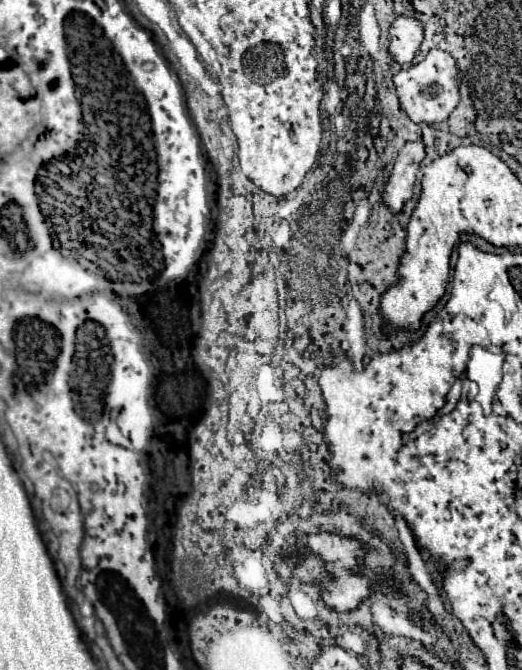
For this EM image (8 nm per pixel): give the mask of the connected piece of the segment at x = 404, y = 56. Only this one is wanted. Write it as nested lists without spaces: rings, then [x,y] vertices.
[[[397,17],[389,27],[389,55],[401,65],[409,65],[419,51],[421,39],[423,31],[417,19]]]

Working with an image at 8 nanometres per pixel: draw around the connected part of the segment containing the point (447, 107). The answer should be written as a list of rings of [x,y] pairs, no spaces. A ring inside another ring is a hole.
[[[433,49],[425,55],[425,59],[417,65],[411,65],[409,69],[403,69],[393,75],[395,93],[399,97],[401,109],[407,113],[407,117],[413,123],[439,123],[449,117],[449,113],[459,103],[459,91],[457,91],[457,67],[453,63],[451,55],[445,55],[441,49]]]

